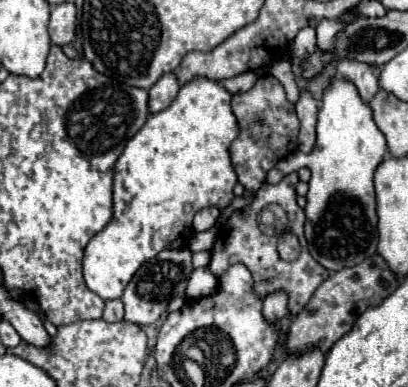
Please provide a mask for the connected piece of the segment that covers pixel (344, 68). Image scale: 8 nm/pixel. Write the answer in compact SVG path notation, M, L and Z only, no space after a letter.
M338 61L336 63L336 69L338 69L338 75L342 75L344 79L348 79L360 93L362 101L370 103L372 97L378 93L378 79L374 75L374 67L370 65L362 65L358 61Z

